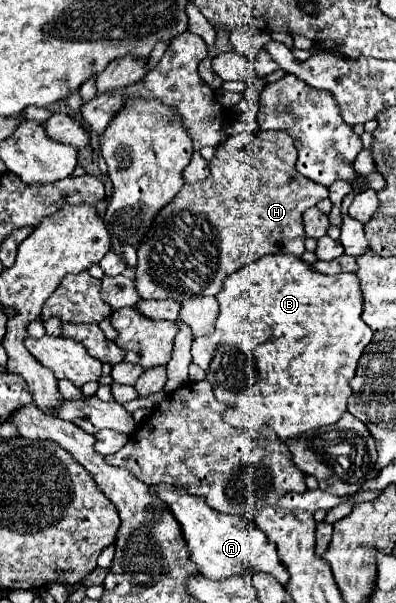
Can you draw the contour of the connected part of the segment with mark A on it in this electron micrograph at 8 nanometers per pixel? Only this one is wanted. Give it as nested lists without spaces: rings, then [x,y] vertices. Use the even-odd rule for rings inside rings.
[[[150,487],[150,489],[156,491],[158,497],[162,497],[162,501],[166,501],[172,515],[180,521],[188,551],[192,553],[190,559],[200,567],[202,575],[218,581],[250,571],[250,573],[268,573],[276,577],[280,585],[288,583],[290,575],[282,561],[278,559],[274,543],[256,527],[252,519],[218,513],[212,507],[208,507],[202,497],[188,495],[182,489],[172,487]]]

